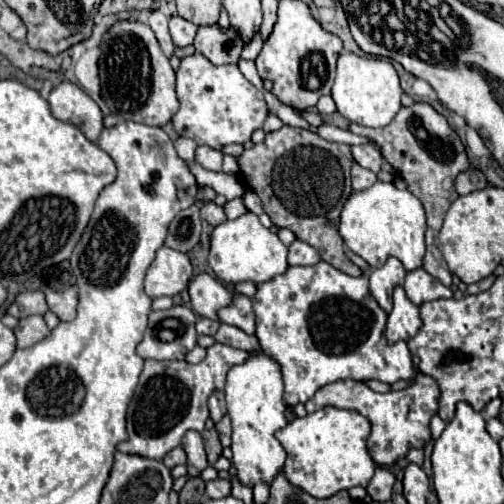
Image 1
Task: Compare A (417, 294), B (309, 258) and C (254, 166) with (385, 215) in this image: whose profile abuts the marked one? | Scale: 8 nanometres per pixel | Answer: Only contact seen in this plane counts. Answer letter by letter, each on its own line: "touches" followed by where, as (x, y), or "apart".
A: touches (415, 269)
B: apart
C: touches (339, 219)

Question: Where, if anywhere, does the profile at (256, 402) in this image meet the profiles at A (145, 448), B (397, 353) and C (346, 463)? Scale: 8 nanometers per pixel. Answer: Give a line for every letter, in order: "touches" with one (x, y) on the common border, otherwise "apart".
A: touches (231, 368)
B: touches (281, 380)
C: touches (281, 445)

